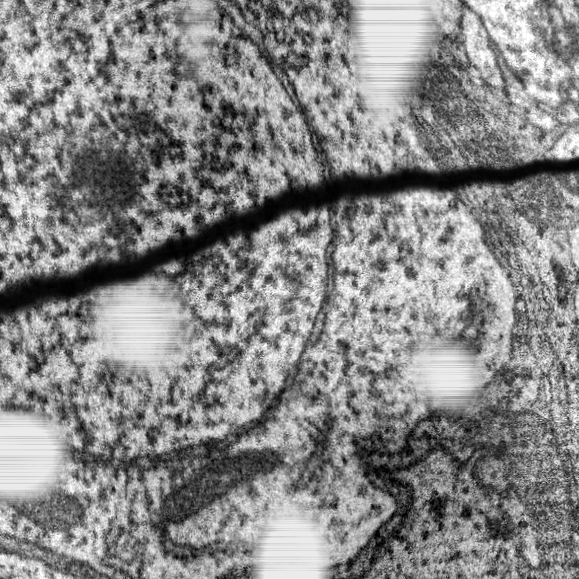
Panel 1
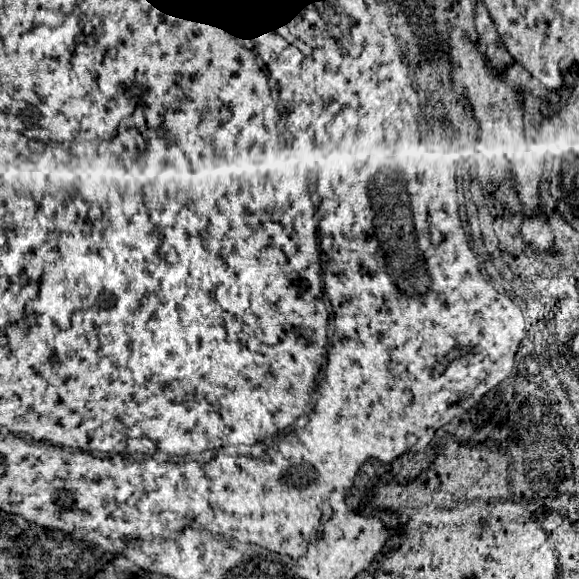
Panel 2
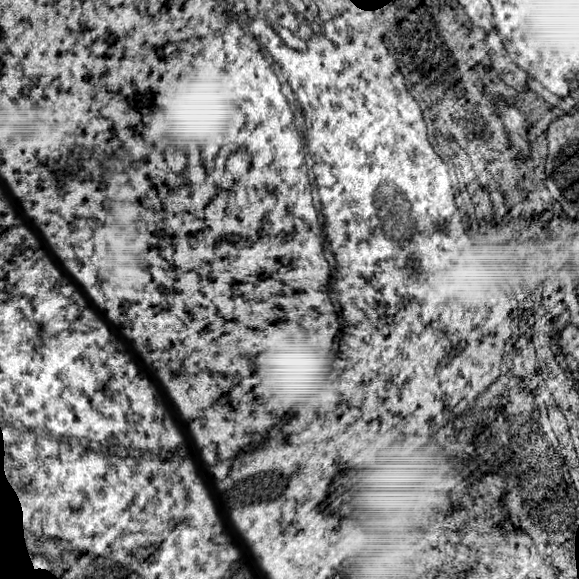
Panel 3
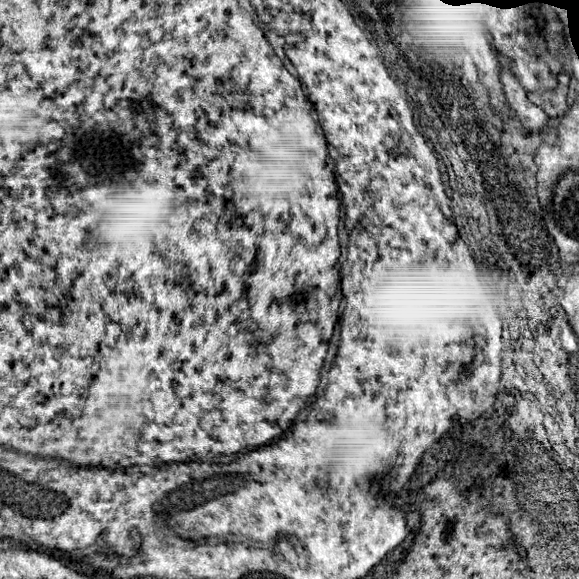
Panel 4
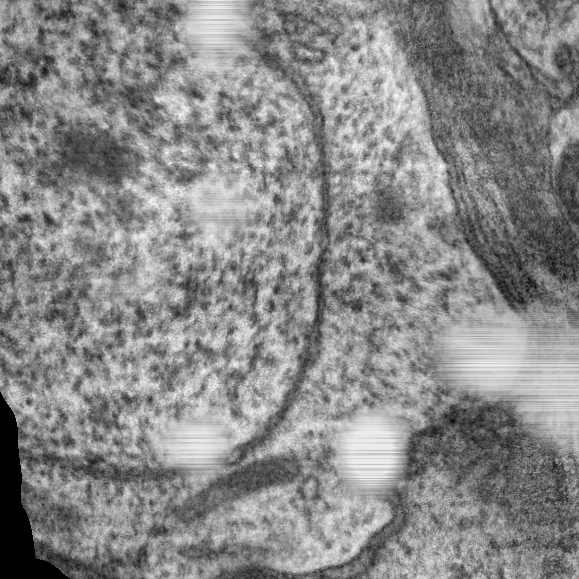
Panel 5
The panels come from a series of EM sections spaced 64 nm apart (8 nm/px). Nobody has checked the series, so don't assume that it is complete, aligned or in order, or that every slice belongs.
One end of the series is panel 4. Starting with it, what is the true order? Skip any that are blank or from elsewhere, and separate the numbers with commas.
4, 1, 5, 3, 2

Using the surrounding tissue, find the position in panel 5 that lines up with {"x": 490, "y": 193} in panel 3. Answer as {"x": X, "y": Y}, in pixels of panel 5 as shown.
{"x": 496, "y": 205}

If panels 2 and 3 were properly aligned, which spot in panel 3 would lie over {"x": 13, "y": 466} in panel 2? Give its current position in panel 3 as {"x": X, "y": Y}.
{"x": 13, "y": 460}

